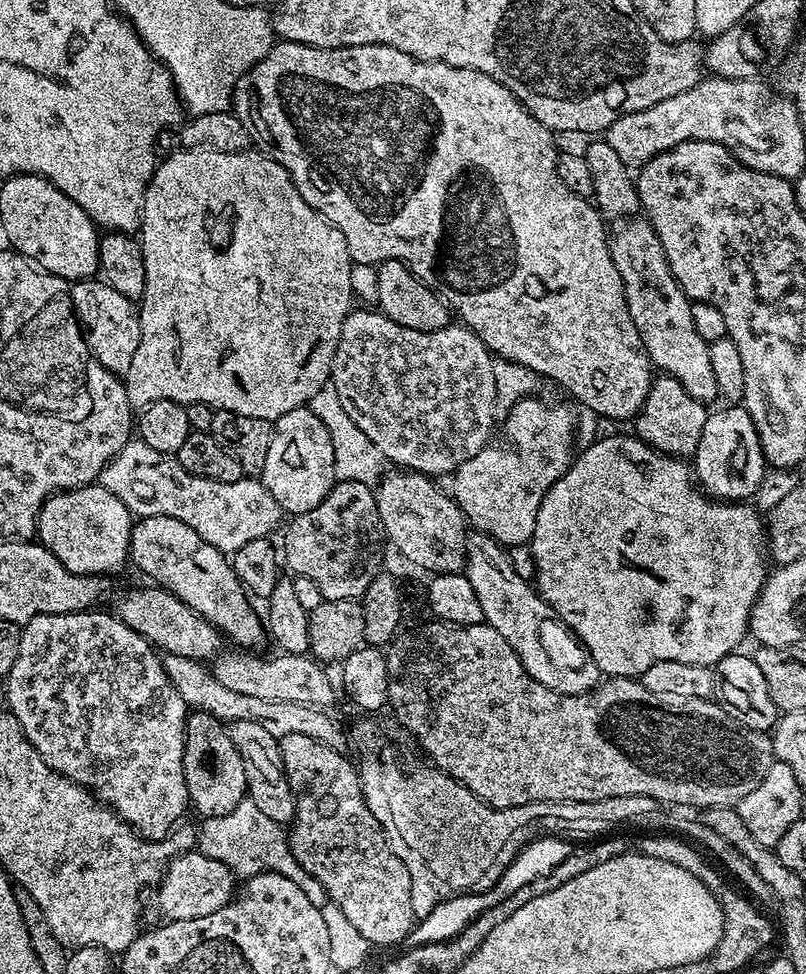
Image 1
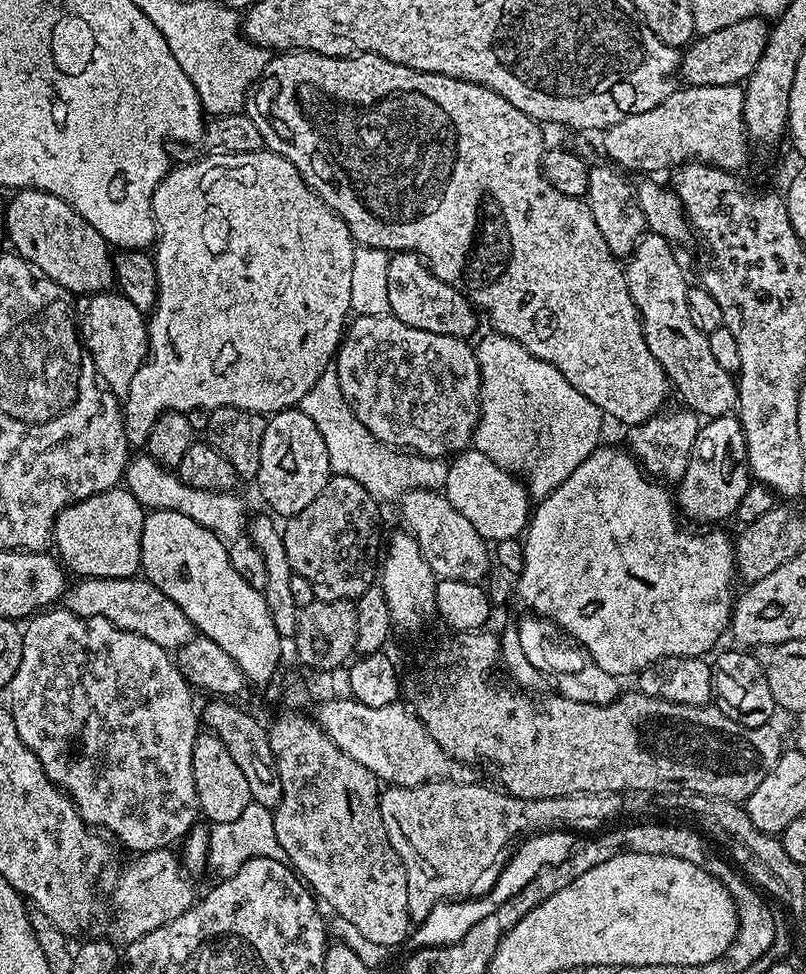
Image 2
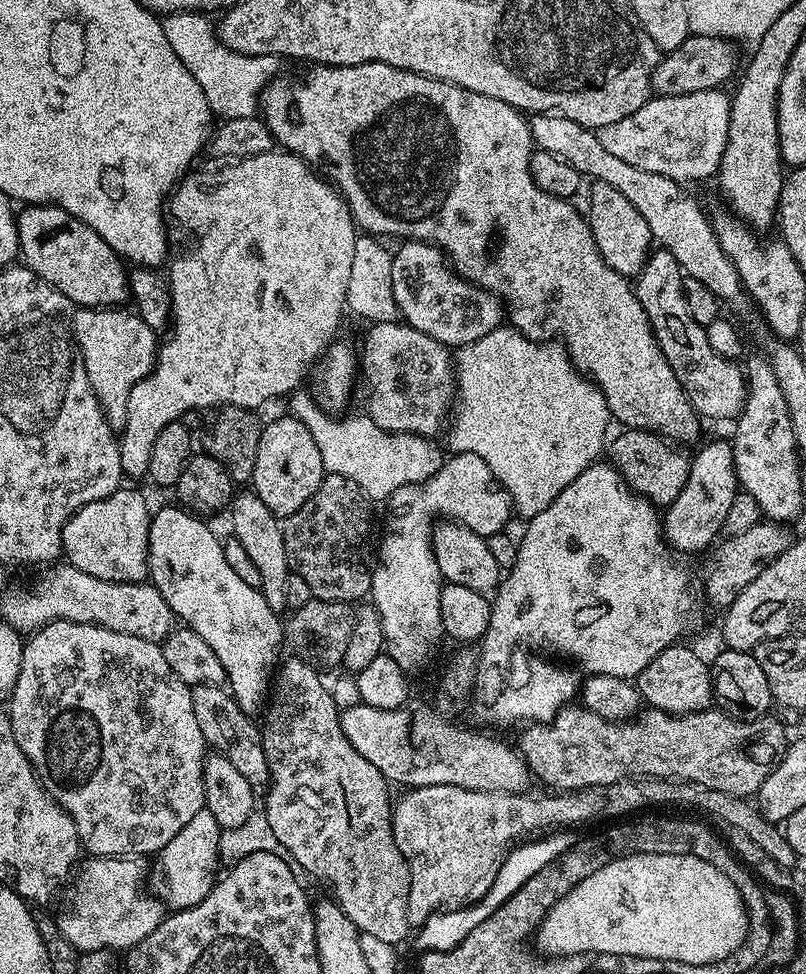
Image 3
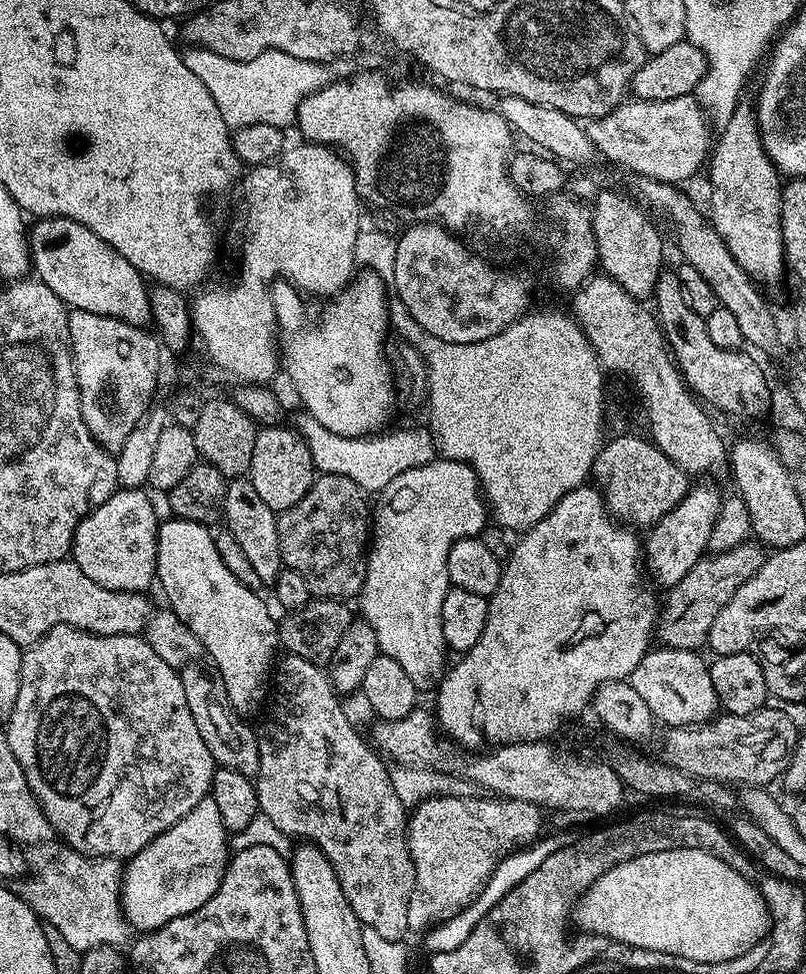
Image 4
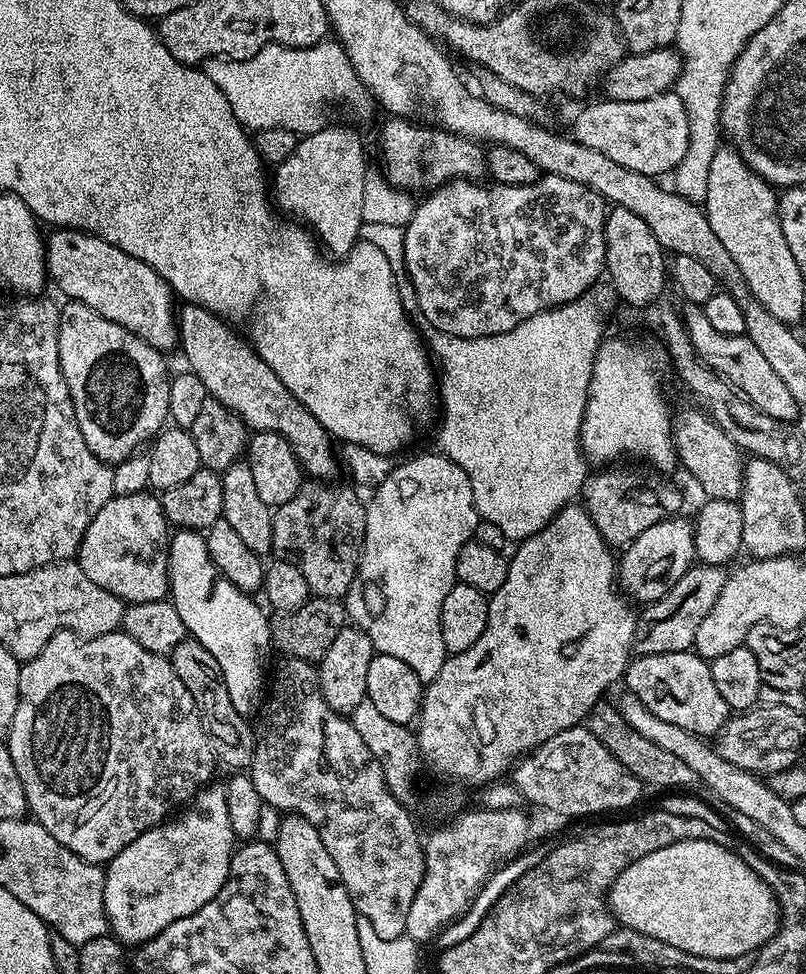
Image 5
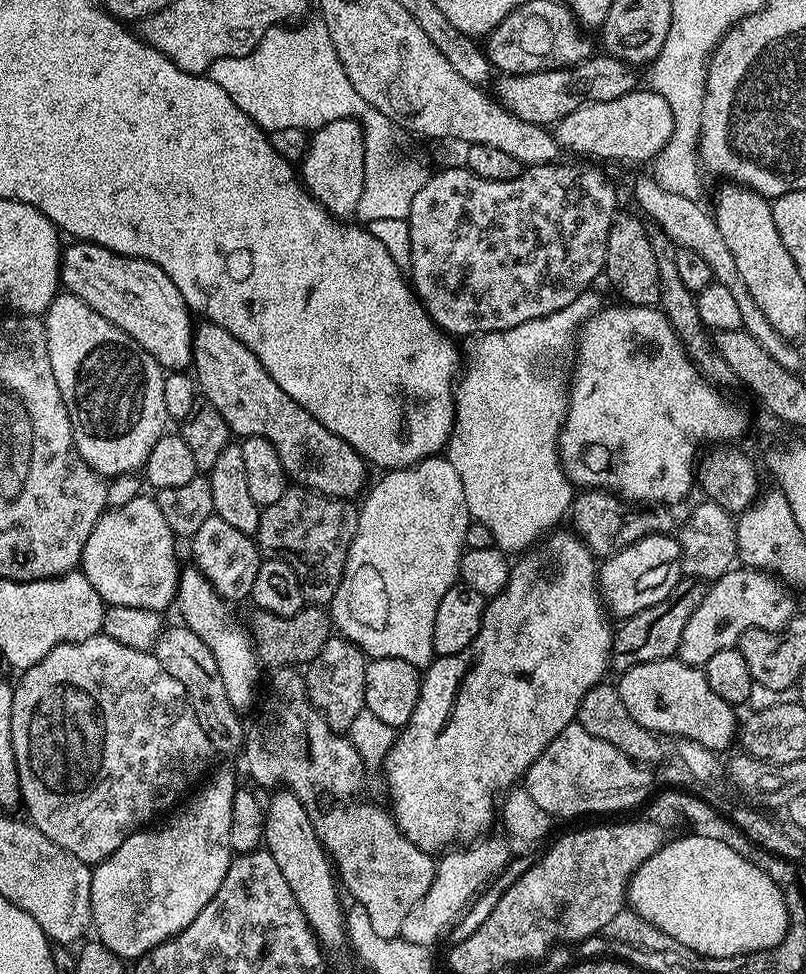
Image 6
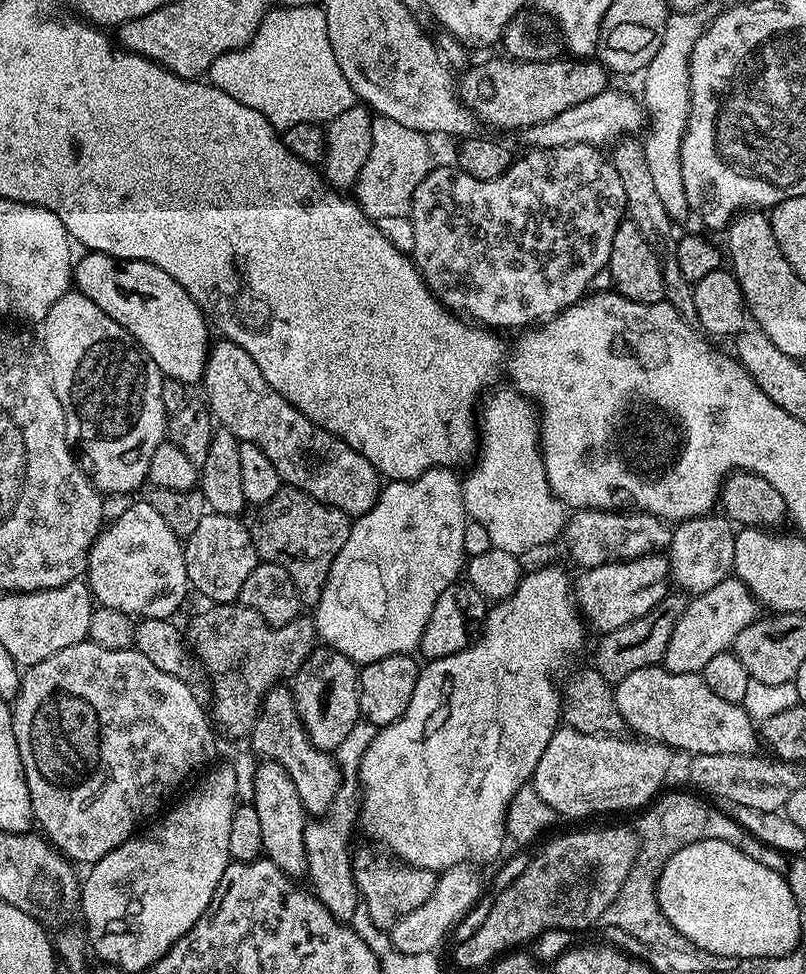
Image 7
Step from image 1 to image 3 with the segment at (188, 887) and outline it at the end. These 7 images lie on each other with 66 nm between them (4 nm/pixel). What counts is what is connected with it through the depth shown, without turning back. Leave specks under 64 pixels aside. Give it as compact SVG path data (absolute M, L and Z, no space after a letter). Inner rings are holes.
M92 856L79 865L75 873L76 880L76 908L69 912L59 913L58 919L62 934L66 934L69 942L79 953L102 950L127 950L142 942L146 934L150 934L164 921L166 905L151 891L144 889L145 861L138 856Z

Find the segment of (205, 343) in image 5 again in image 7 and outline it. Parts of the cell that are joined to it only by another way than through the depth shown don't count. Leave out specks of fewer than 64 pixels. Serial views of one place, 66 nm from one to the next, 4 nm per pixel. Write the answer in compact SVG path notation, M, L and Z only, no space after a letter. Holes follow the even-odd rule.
M220 338L217 341L217 344L215 341L208 349L202 384L208 387L206 404L219 427L234 434L243 443L258 446L258 450L262 450L262 454L266 454L266 458L274 462L274 470L278 470L281 481L287 487L300 488L306 494L318 498L318 502L341 508L347 516L365 516L380 496L382 477L376 467L366 462L366 458L362 458L358 450L346 446L346 442L338 440L334 434L322 430L317 424L312 424L293 404L286 402L286 398L282 398L282 394L278 394L278 390L274 390L274 386L270 386L266 378L262 378L258 362L254 362L254 358L250 358L250 354L242 350L242 346L238 346L233 340Z

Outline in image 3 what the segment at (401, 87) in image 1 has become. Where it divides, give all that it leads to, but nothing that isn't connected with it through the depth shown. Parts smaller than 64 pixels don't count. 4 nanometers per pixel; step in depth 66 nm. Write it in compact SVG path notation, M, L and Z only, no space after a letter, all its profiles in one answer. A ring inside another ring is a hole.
M366 62L337 68L312 66L307 70L309 72L297 82L296 88L290 89L288 96L282 97L281 100L278 85L272 84L264 89L262 119L273 137L278 138L281 149L299 156L301 160L309 161L323 179L335 185L348 203L352 221L361 233L377 238L404 236L400 238L405 241L425 240L428 244L436 245L444 253L457 276L500 297L506 305L507 319L517 332L531 340L552 342L559 338L572 359L572 365L581 369L600 389L608 403L609 413L615 419L617 416L624 423L621 425L625 429L641 428L643 432L655 432L657 436L680 446L692 443L695 445L701 439L701 417L692 409L692 403L686 398L678 378L674 378L674 370L670 370L670 362L666 362L666 354L662 354L658 346L656 336L646 318L646 310L642 310L642 302L638 302L635 287L630 283L629 277L606 266L602 254L598 254L598 246L594 242L594 234L590 230L585 213L581 209L579 212L574 206L575 203L558 198L554 194L546 194L546 190L538 190L534 178L530 178L530 158L534 151L532 129L520 109L511 108L506 102L490 98L486 94L474 94L474 90L466 90L457 84L447 84L417 72L386 66L386 62Z

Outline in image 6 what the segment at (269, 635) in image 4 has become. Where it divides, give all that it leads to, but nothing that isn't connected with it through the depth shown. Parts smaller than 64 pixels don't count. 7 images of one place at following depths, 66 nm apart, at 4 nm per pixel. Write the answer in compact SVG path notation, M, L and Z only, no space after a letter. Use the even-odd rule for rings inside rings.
M188 566L180 573L175 603L180 604L184 615L182 624L194 632L210 648L222 676L226 695L237 710L244 710L256 696L256 683L260 680L262 665L256 654L251 631L240 625L240 620L231 612L229 601L222 599L210 586L210 582L195 566Z

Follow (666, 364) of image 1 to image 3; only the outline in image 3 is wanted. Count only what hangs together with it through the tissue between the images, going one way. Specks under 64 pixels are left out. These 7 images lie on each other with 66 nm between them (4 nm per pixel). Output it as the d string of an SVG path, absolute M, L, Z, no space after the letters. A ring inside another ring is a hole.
M657 247L644 263L640 275L635 277L636 297L638 302L642 302L642 310L646 310L646 318L658 346L662 354L666 354L666 362L670 362L670 370L674 370L674 378L678 378L696 415L701 418L709 416L712 420L735 421L743 412L748 397L745 369L735 360L727 360L722 358L722 354L714 354L704 333L705 325L690 318L690 310L686 310L684 297L684 277L674 254Z

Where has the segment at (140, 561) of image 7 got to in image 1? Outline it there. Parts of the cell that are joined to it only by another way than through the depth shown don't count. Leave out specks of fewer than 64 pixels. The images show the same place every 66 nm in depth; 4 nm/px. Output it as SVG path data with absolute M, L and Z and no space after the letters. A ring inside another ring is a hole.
M87 484L84 488L70 488L66 492L57 492L44 503L40 511L38 525L38 540L48 548L70 570L79 576L107 577L108 572L116 572L130 560L132 550L132 526L134 517L132 511L125 506L122 498L114 498L110 490L106 490L103 484Z

